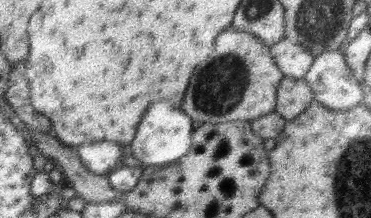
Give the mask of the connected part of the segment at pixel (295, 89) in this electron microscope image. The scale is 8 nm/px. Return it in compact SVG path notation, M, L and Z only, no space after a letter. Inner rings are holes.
M284 76L276 90L274 111L290 121L300 115L313 101L313 91L304 78L294 79Z

